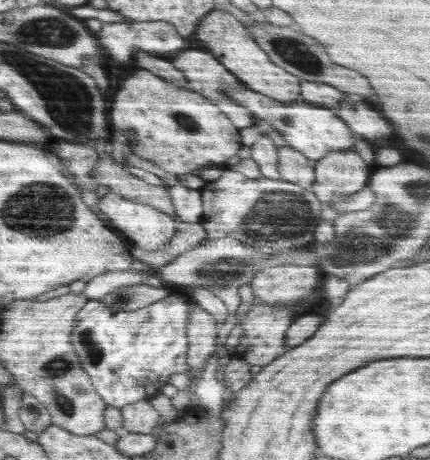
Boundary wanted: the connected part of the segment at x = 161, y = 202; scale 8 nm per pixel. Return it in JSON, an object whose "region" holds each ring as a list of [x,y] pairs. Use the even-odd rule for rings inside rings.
{"region":[[[107,153],[99,158],[90,173],[101,190],[112,191],[125,197],[159,209],[169,217],[177,220],[171,196],[165,186],[155,186],[133,176],[127,169],[109,157]]]}

